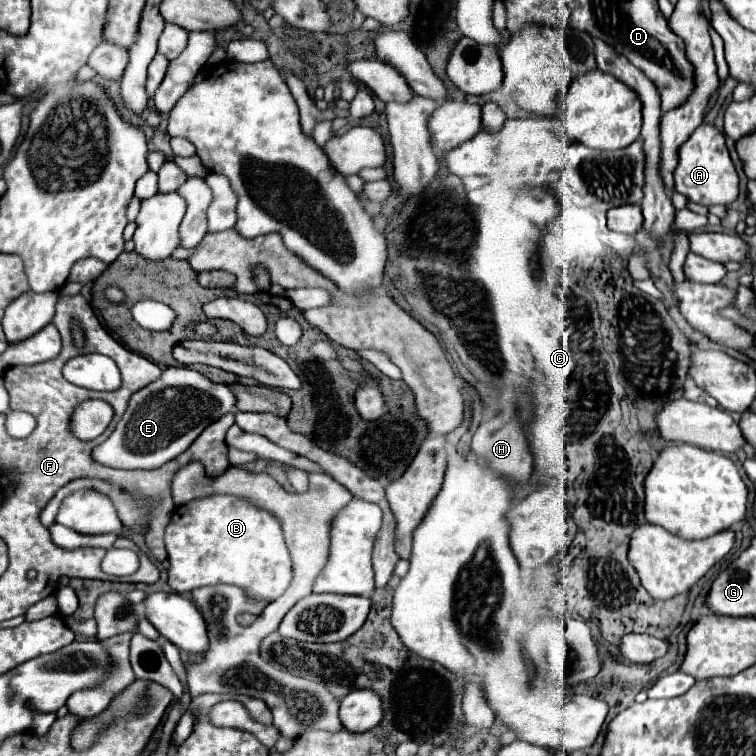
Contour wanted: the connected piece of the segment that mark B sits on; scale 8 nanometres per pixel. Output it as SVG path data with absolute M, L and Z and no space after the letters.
M211 495L177 507L165 529L165 547L167 547L167 559L171 563L169 587L175 593L189 593L191 589L203 585L229 583L243 589L245 595L253 601L271 603L287 589L293 575L291 559L287 555L287 547L281 537L279 521L271 513L251 507L249 503L229 495Z

